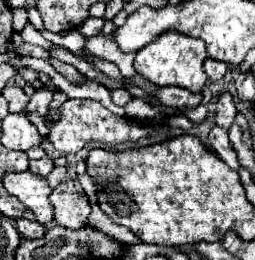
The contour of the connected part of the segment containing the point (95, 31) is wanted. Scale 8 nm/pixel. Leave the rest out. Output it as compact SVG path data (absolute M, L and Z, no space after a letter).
M88 18L84 26L80 26L80 34L98 36L102 32L102 26L104 26L104 18Z

